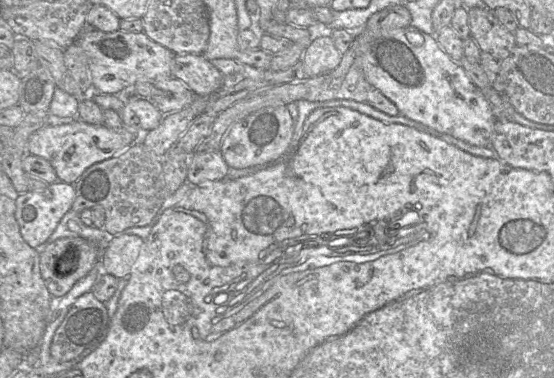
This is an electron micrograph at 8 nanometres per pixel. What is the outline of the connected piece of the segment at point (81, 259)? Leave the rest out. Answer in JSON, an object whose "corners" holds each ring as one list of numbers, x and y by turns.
{"corners":[[64,237,47,242,39,250,41,276,54,299,66,295,72,287,95,267,100,266,101,250,83,238]]}

